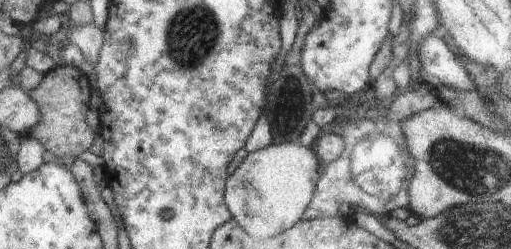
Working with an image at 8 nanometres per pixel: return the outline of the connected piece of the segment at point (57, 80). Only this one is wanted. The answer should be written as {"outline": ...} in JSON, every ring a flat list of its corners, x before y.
{"outline":[[57,64,54,69,43,74,40,85,29,91,29,96,41,111,40,123,28,131,32,139,43,145,46,152,55,157,76,157,90,147,97,133,86,125,88,101,91,87,87,75,79,69]]}

